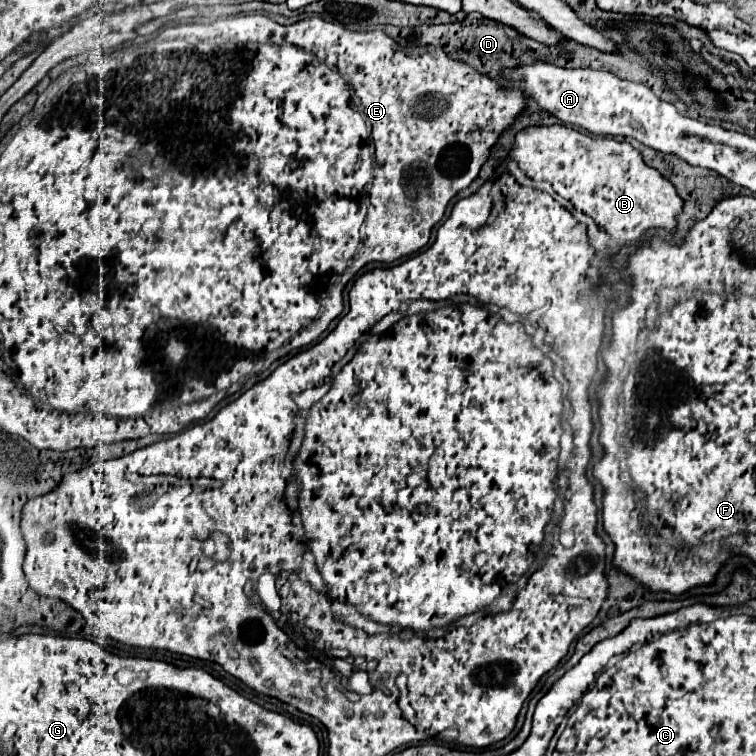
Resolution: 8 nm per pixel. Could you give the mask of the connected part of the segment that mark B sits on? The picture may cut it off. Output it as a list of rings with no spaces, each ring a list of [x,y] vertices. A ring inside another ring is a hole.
[[[532,126],[516,134],[514,150],[510,152],[518,168],[532,182],[546,182],[560,198],[568,200],[574,210],[580,210],[586,216],[598,216],[598,228],[614,234],[616,238],[626,238],[626,242],[636,242],[650,228],[676,230],[676,216],[682,212],[682,198],[676,194],[676,188],[658,176],[654,168],[646,166],[642,156],[626,142],[616,142],[608,138],[590,138],[568,126]]]

